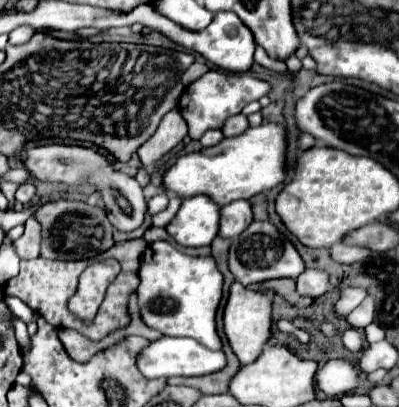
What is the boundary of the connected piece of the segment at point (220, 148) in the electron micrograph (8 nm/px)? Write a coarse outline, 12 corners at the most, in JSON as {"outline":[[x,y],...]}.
{"outline":[[251,127],[165,173],[219,205],[285,181],[287,127]]}

